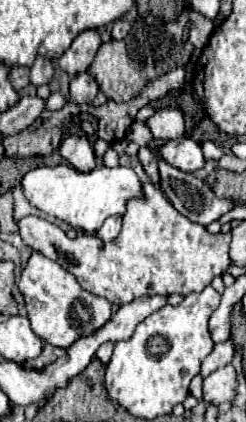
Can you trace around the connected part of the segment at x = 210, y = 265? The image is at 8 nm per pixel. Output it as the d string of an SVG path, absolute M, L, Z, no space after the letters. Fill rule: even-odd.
M152 183L144 185L144 199L132 199L128 201L128 209L124 215L124 225L120 235L114 241L108 241L108 245L98 237L84 237L78 235L76 239L70 239L58 225L40 219L40 217L24 217L18 221L20 237L26 245L30 245L34 251L40 251L48 259L58 261L64 269L68 269L78 283L100 297L106 297L114 305L126 305L134 299L146 297L146 295L188 295L192 291L202 291L206 285L212 283L216 275L222 275L228 265L228 245L230 245L230 233L218 233L212 235L206 231L206 227L188 221L184 215L180 215L170 201L158 191Z

